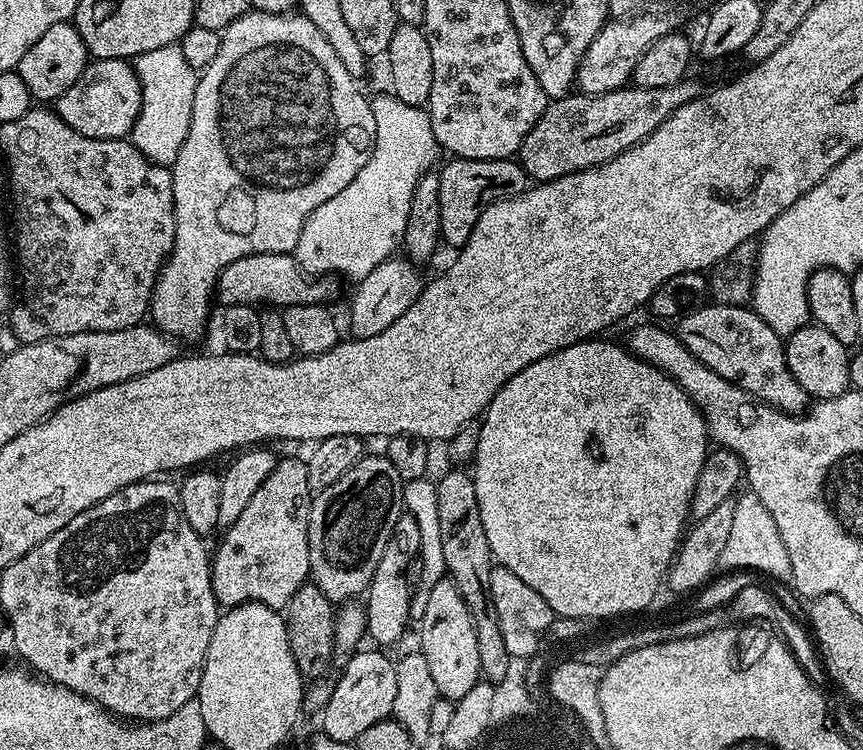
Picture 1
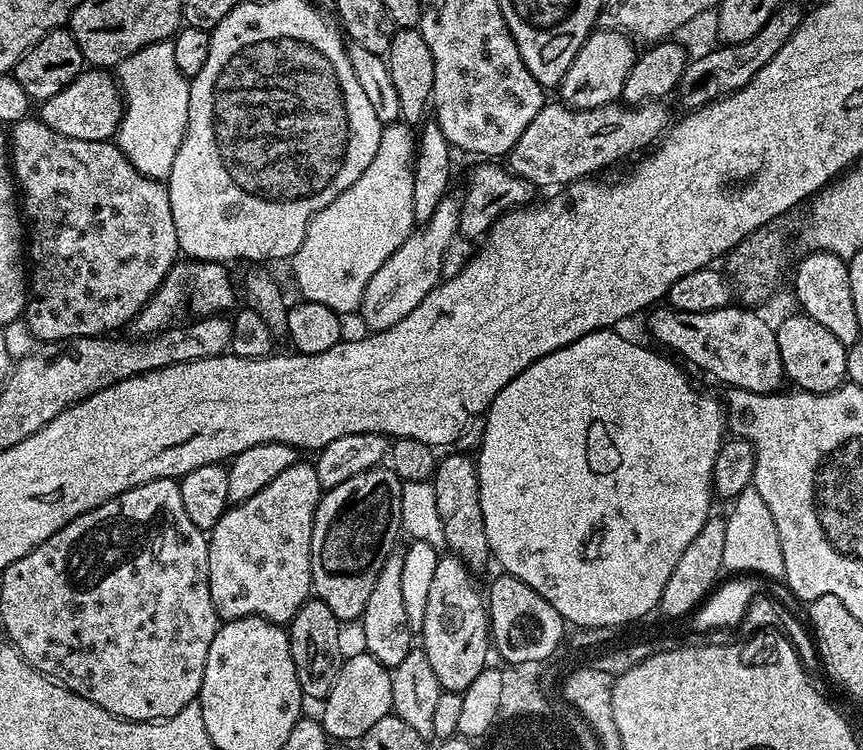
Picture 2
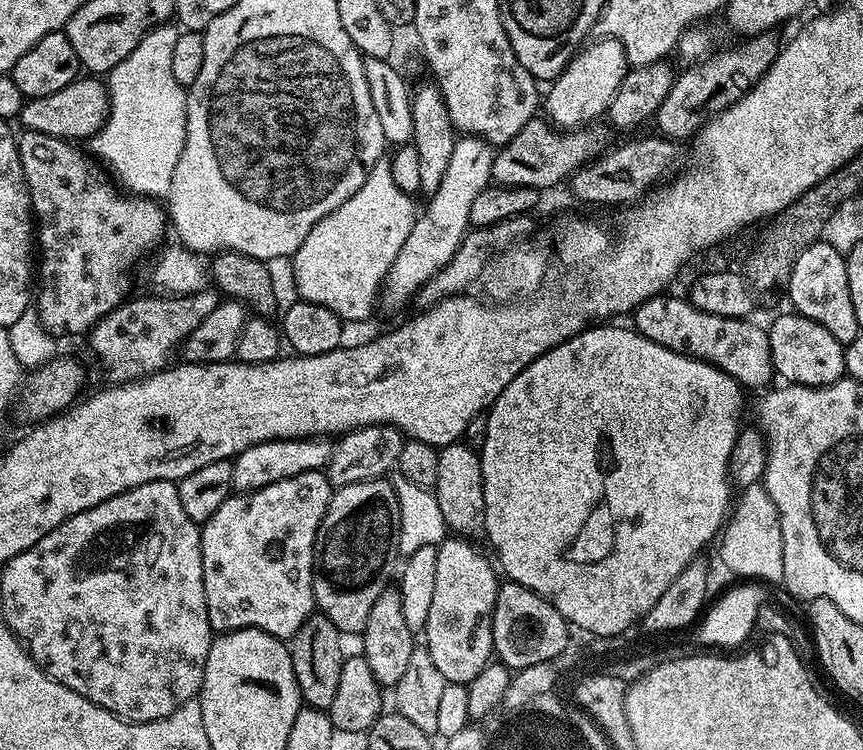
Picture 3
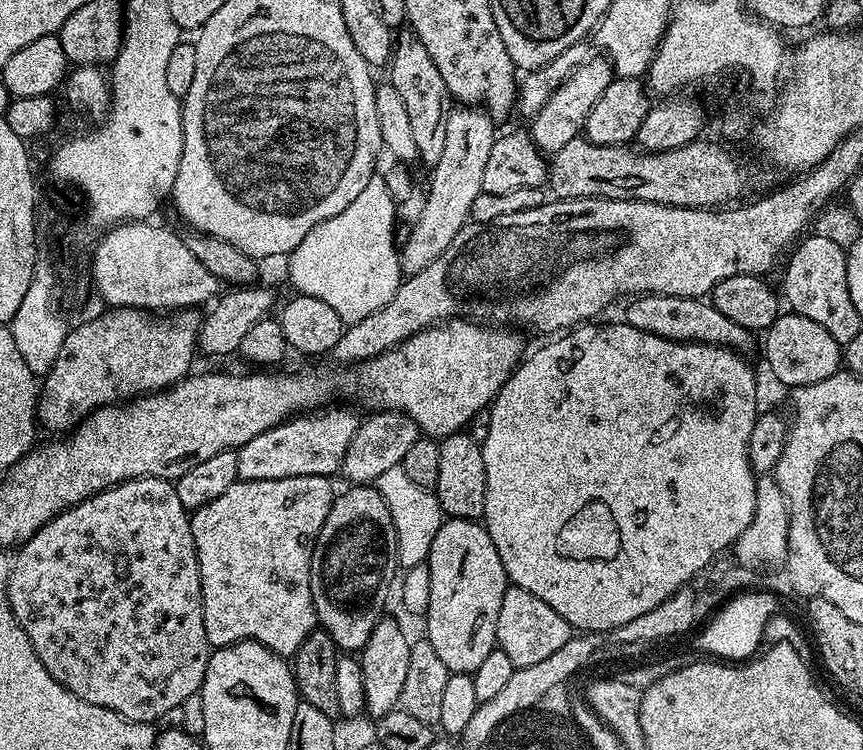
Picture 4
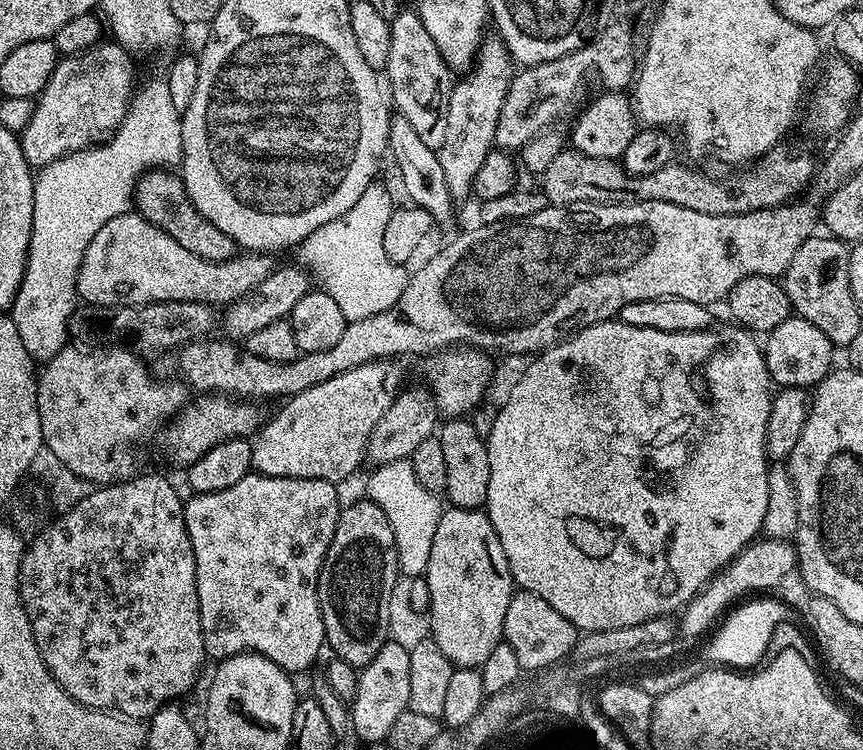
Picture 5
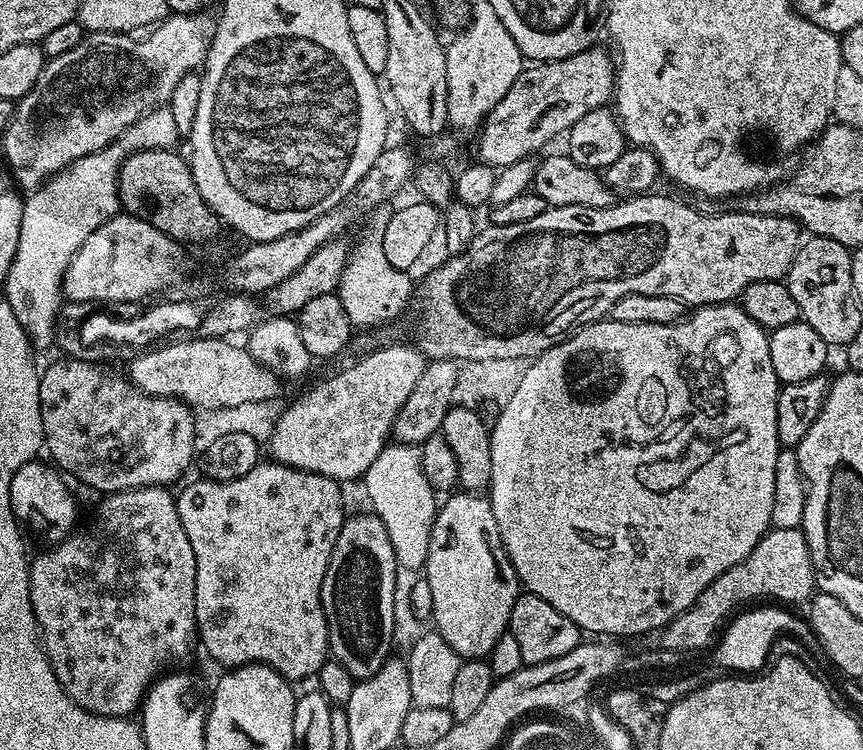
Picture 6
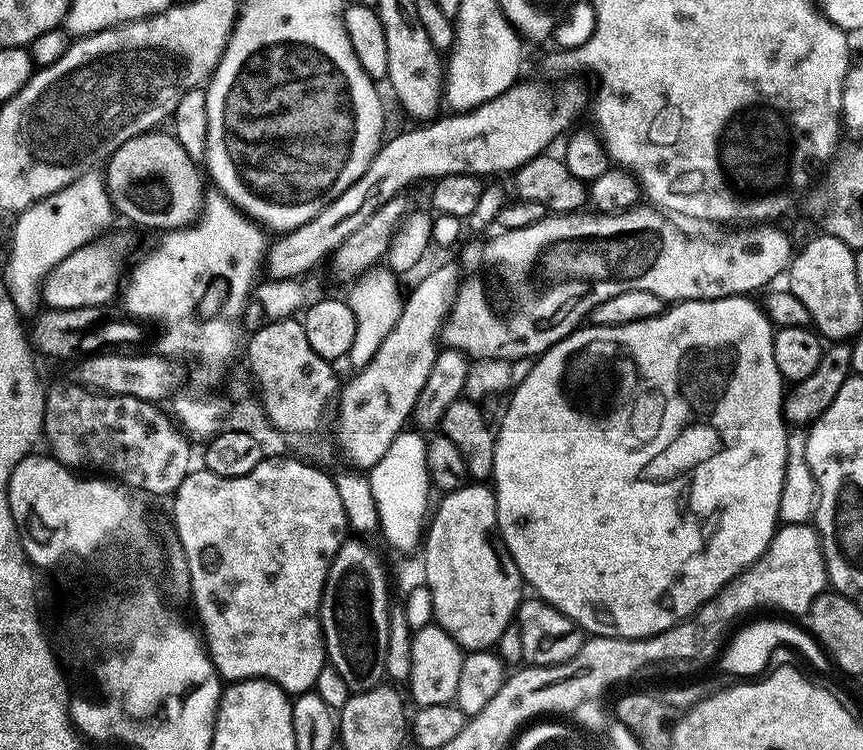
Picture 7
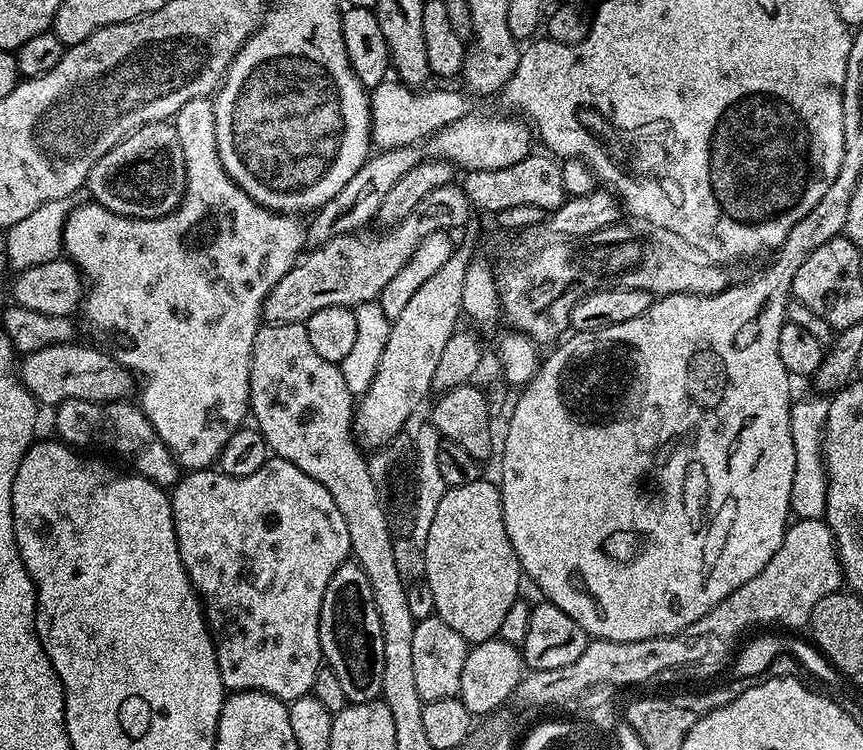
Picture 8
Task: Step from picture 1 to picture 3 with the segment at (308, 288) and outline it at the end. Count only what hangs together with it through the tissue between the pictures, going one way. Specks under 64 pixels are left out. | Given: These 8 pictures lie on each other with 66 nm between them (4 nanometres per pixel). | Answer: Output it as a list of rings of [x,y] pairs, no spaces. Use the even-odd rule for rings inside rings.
[[[208,286],[185,296],[152,295],[156,296],[140,296],[137,300],[125,299],[124,303],[103,316],[87,333],[86,339],[92,347],[92,356],[100,363],[100,368],[108,379],[105,381],[109,385],[141,380],[143,376],[169,367],[173,359],[172,351],[175,348],[177,351],[183,345],[194,326],[198,326],[202,318],[207,318],[218,302],[217,293]]]

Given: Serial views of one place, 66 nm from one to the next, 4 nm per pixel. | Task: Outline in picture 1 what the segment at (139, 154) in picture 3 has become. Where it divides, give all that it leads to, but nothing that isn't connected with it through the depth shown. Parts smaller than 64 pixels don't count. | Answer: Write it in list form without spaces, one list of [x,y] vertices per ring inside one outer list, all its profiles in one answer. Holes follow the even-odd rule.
[[[179,43],[161,46],[158,50],[146,50],[146,54],[135,57],[134,67],[136,77],[140,79],[142,106],[130,139],[148,160],[170,166],[176,160],[178,150],[182,150],[182,142],[186,142],[186,134],[190,130],[197,69],[186,62]]]

